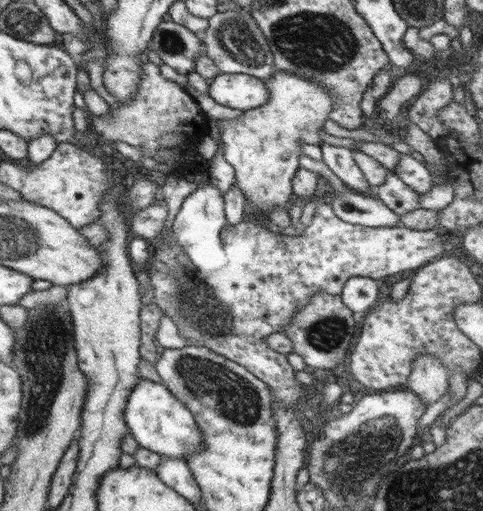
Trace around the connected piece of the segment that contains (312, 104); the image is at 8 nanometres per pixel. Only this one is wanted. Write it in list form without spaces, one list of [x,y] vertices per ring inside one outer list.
[[[274,70],[274,77],[266,82],[269,91],[269,100],[262,107],[244,110],[243,114],[235,120],[221,120],[224,129],[222,138],[224,147],[224,160],[236,170],[236,186],[244,194],[250,211],[266,216],[274,208],[286,208],[296,198],[292,190],[292,178],[299,170],[299,155],[302,153],[299,143],[308,145],[322,144],[318,129],[328,120],[328,114],[333,108],[333,101],[325,89],[314,80],[302,78],[300,74],[288,74],[284,70]]]

